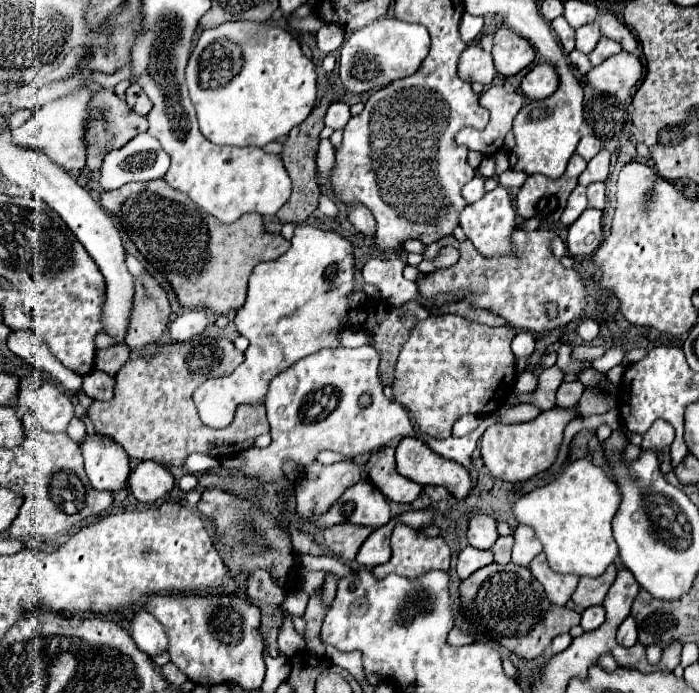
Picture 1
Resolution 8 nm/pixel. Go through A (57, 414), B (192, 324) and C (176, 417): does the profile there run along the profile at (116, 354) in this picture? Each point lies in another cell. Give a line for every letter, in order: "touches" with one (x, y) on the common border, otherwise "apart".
A: apart
B: apart
C: touches (122, 365)

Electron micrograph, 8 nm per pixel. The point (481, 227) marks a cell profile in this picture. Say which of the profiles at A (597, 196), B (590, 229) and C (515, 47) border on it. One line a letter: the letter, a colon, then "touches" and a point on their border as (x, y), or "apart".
A: apart
B: apart
C: apart

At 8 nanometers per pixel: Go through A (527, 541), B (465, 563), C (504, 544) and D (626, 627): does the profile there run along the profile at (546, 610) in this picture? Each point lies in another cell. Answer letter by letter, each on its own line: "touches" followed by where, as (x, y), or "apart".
A: touches (518, 565)
B: touches (476, 569)
C: touches (501, 564)
D: apart

